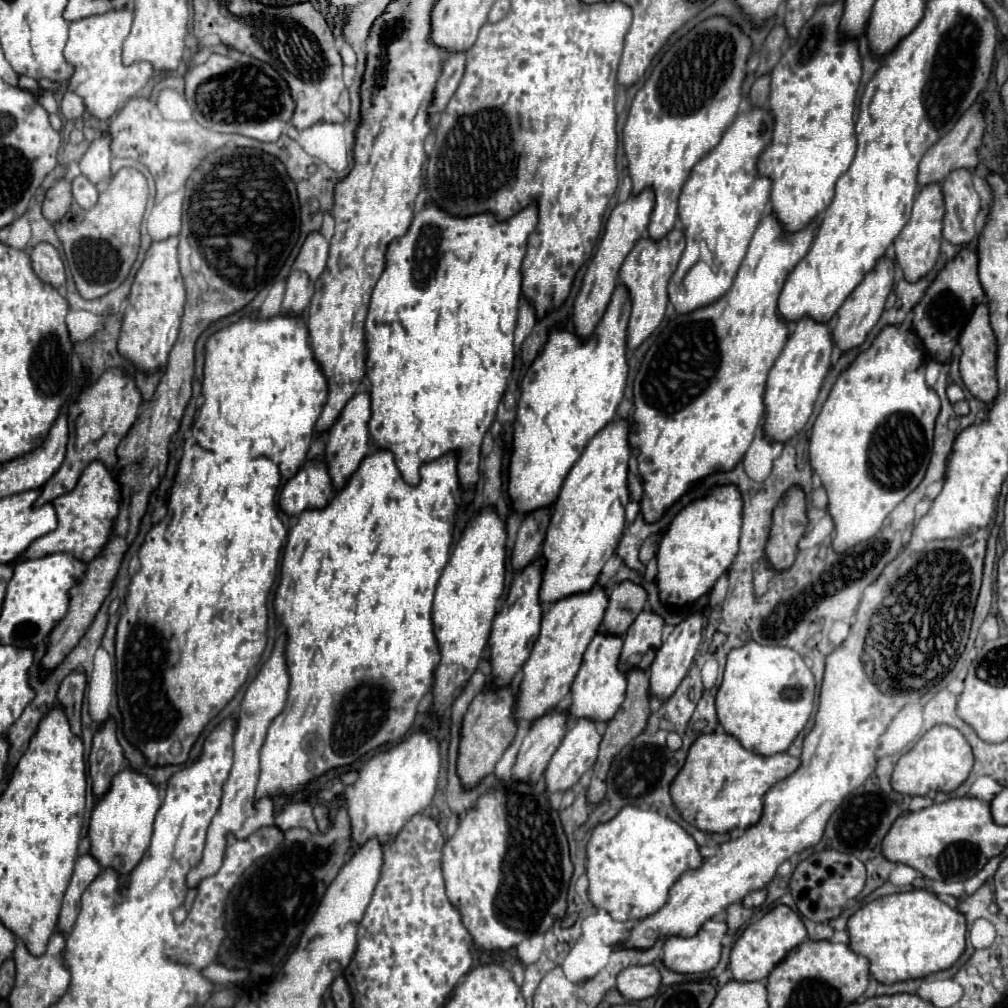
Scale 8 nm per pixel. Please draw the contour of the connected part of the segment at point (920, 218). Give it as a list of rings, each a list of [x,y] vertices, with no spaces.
[[[932,183],[922,187],[920,193],[916,195],[908,225],[902,229],[900,237],[896,237],[894,241],[896,265],[900,265],[906,281],[916,283],[918,279],[922,279],[934,269],[934,263],[940,255],[940,243],[942,243],[942,217],[944,217],[944,201],[942,201],[940,185]]]

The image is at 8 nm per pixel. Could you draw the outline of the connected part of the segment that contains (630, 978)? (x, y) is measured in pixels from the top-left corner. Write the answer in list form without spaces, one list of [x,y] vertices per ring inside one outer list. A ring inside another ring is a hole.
[[[654,965],[626,967],[618,975],[618,991],[632,1001],[642,1001],[652,997],[662,985],[660,971]]]

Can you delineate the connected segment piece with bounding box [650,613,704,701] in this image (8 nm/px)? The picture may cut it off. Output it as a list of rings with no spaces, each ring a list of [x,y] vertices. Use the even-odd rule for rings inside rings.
[[[694,613],[690,617],[686,617],[682,623],[678,623],[674,627],[674,631],[670,633],[670,637],[662,643],[662,647],[656,651],[656,659],[650,665],[650,697],[658,699],[658,701],[666,701],[668,697],[674,695],[674,691],[678,689],[678,685],[682,683],[682,679],[686,677],[692,661],[694,661],[694,653],[698,649],[700,643],[700,633],[702,633],[702,615]]]

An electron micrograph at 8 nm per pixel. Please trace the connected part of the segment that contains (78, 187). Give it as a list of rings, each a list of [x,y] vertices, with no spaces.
[[[84,175],[76,177],[72,181],[72,193],[74,193],[74,201],[82,207],[82,209],[92,209],[98,201],[98,189],[94,183],[90,183]]]

